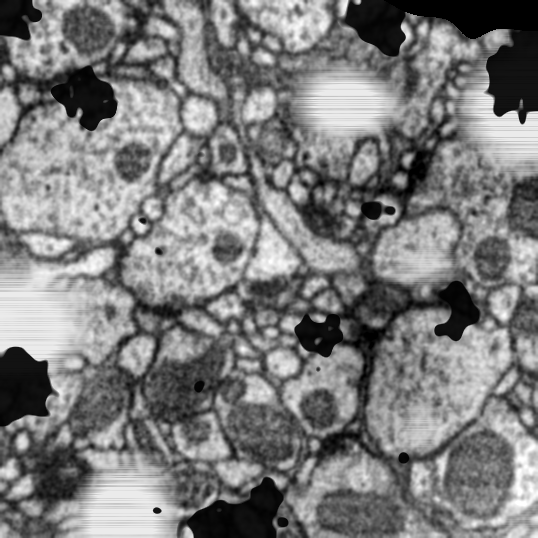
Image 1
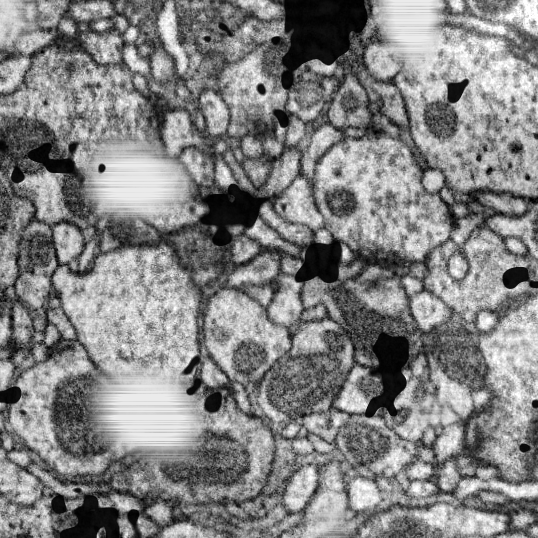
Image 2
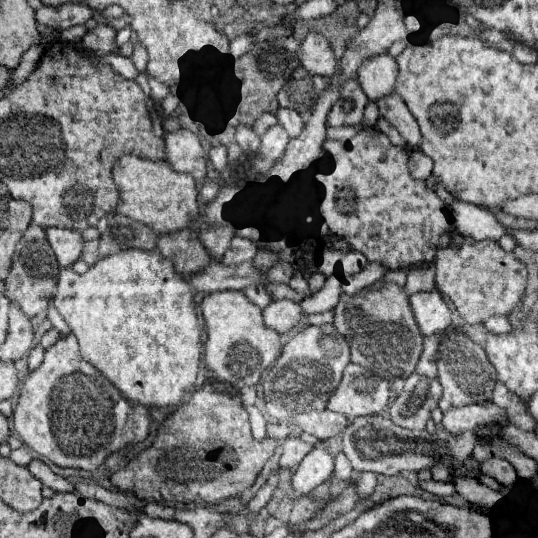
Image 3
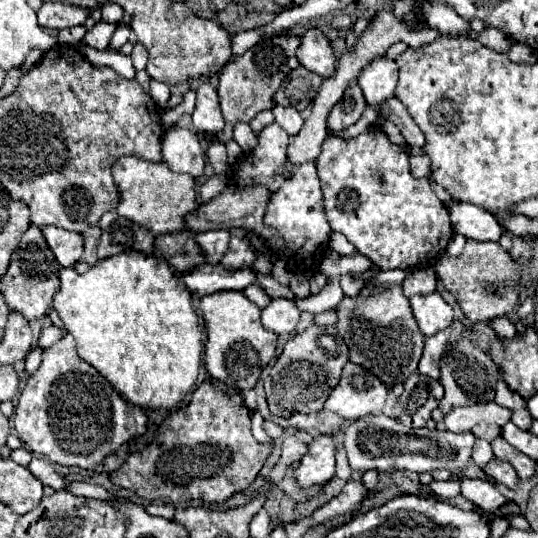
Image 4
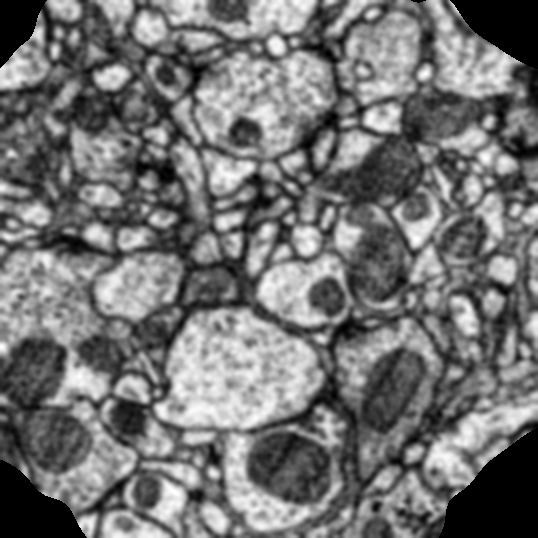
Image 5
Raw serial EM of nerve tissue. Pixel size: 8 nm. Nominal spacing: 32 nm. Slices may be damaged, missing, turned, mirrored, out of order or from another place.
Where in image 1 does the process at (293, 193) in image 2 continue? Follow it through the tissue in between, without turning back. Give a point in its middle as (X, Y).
(275, 259)

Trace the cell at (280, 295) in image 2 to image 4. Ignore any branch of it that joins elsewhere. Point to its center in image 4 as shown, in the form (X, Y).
(281, 317)

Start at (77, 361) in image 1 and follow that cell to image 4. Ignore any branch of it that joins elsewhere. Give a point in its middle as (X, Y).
(504, 327)

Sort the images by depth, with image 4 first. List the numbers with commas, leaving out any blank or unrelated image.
4, 3, 1, 5, 2

